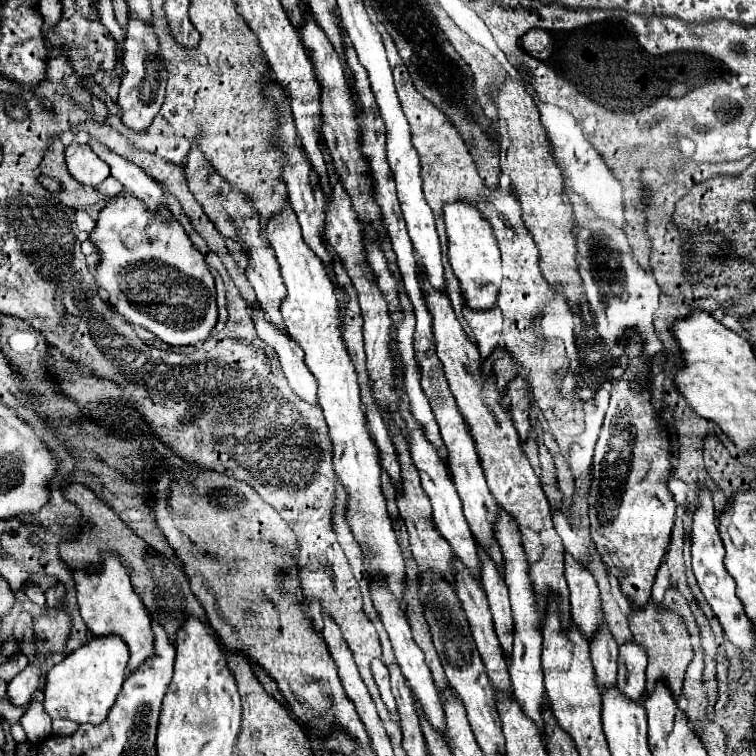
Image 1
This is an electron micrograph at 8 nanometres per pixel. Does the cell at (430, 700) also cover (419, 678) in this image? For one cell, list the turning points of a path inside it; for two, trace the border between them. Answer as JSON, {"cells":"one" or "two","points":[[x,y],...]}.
{"cells":"one","points":[[423,689]]}

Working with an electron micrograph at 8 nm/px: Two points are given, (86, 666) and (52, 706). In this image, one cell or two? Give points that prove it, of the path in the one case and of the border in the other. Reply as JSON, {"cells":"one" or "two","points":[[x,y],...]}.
{"cells":"one","points":[[76,671]]}

